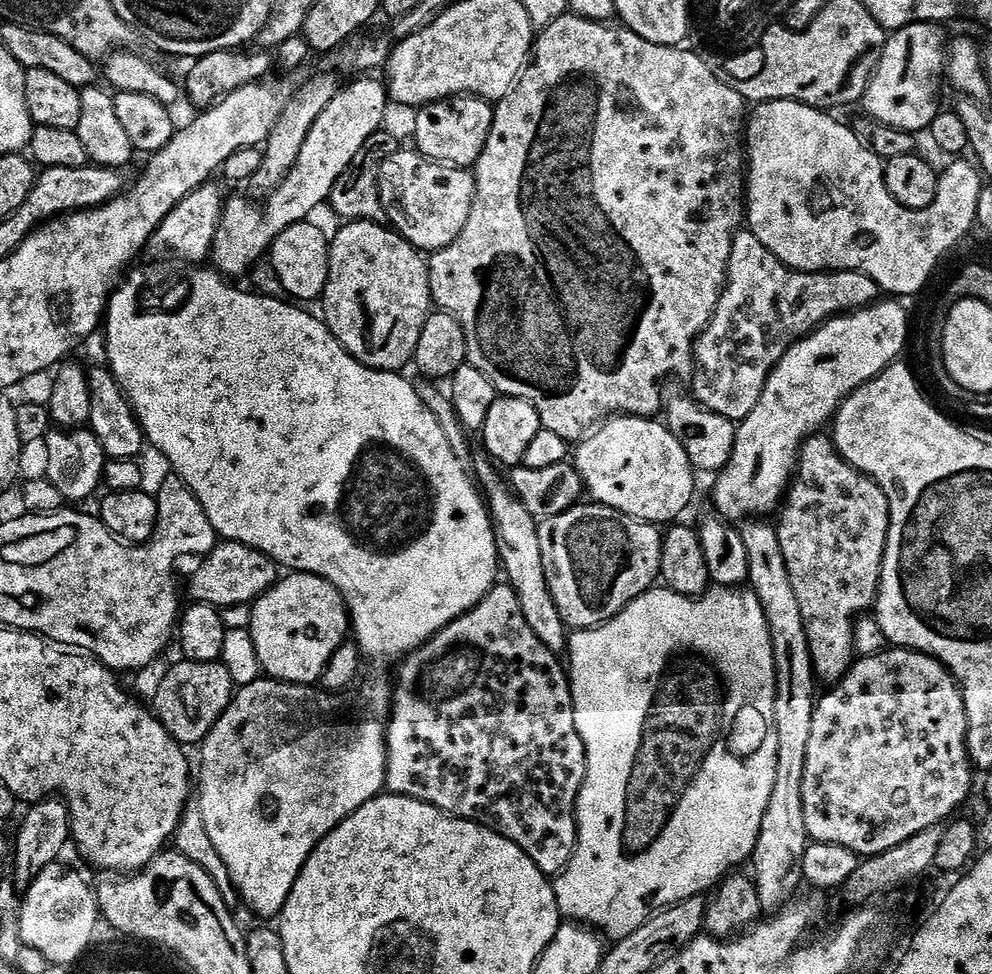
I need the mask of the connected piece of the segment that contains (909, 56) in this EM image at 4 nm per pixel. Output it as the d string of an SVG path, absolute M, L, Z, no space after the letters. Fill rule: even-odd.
M935 23L897 28L887 37L884 55L864 91L863 111L879 124L916 133L929 129L938 113L936 99L946 76L946 39ZM888 60L900 60L891 64Z

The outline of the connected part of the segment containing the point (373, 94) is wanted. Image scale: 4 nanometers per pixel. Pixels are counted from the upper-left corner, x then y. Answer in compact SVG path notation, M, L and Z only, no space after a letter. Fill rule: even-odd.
M356 80L352 85L341 87L340 93L322 110L322 118L314 122L314 130L310 130L310 138L306 138L306 146L302 146L302 154L298 154L298 162L290 170L287 177L277 188L271 189L267 193L268 201L264 204L264 209L260 209L252 200L247 200L244 196L230 195L223 201L224 212L220 215L220 225L216 231L216 237L212 242L210 264L215 271L225 278L240 276L249 270L257 267L260 260L265 259L266 253L271 249L272 243L290 226L307 221L310 210L314 206L325 203L331 197L334 190L334 182L342 178L342 174L354 162L358 150L373 136L374 133L381 131L384 120L384 111L390 108L390 97L387 87L376 80Z

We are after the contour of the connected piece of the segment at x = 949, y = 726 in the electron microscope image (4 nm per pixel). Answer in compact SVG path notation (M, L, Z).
M895 646L887 650L889 652L876 652L873 656L861 655L846 675L837 684L831 685L824 697L821 695L815 701L810 742L806 749L805 773L802 776L802 806L809 837L817 844L833 844L854 850L861 858L882 854L893 846L906 842L906 838L914 838L914 834L922 834L922 830L943 825L953 815L951 812L967 798L968 791L972 788L972 774L974 774L972 761L968 758L968 722L964 694L951 672L939 660L926 655L925 652L913 652L911 648Z

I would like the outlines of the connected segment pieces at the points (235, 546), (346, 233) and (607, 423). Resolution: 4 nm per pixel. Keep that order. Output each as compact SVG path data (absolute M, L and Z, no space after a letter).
M219 541L215 548L212 549L197 564L198 568L193 572L188 582L188 592L191 597L189 599L193 603L208 603L214 605L221 610L229 610L228 608L240 604L249 605L260 596L265 594L271 588L280 576L279 565L273 563L264 552L258 551L256 548L250 548L245 544L236 541Z
M353 220L345 223L340 233L330 241L328 253L330 266L322 297L324 323L328 325L337 342L359 364L379 372L403 373L404 367L413 363L422 328L434 311L428 265L421 249L414 247L399 232L383 223L375 220Z
M621 414L603 421L588 435L575 445L574 465L587 495L592 495L589 497L595 503L657 526L671 525L683 517L680 515L687 510L688 503L692 500L698 476L686 450L682 450L682 442L678 442L678 438L670 434L667 424L656 418Z

